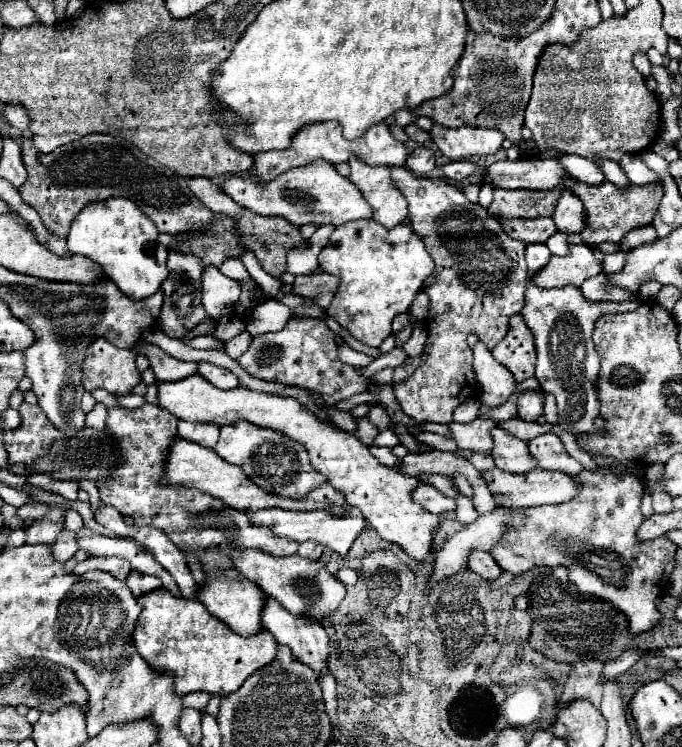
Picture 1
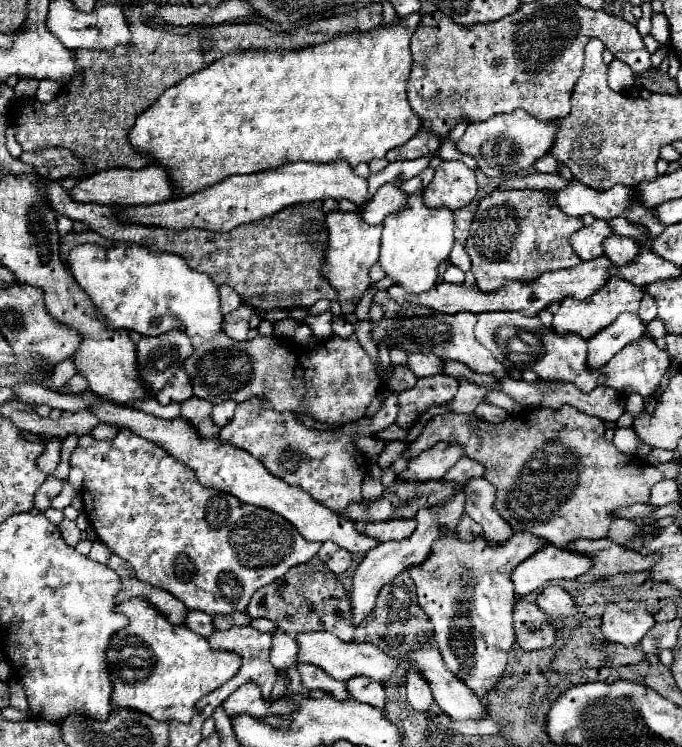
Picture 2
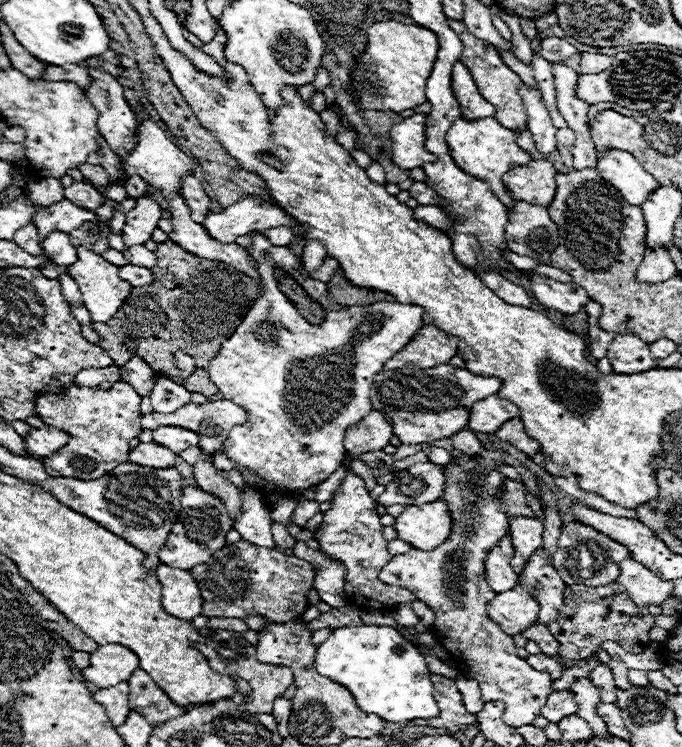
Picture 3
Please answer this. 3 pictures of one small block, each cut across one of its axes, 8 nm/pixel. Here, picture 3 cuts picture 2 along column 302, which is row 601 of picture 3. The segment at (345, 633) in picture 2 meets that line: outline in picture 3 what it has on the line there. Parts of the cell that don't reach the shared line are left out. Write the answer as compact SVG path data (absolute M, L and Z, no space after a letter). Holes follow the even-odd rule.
M618 582L602 588L586 588L582 584L566 586L564 602L566 604L562 606L560 616L552 624L548 624L550 632L560 642L560 656L566 656L570 660L588 658L608 640L620 644L630 654L640 654L652 642L648 632L656 624L656 618L648 612L648 608L638 608L626 594L626 588L622 588L622 584Z

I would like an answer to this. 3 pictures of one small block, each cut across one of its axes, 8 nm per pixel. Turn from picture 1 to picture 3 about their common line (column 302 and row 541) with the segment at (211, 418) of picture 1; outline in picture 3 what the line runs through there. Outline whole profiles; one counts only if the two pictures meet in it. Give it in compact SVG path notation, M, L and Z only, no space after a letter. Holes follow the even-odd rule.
M442 500L422 506L406 506L406 510L396 518L394 528L398 538L414 548L434 550L448 540L452 532L452 516L448 504Z

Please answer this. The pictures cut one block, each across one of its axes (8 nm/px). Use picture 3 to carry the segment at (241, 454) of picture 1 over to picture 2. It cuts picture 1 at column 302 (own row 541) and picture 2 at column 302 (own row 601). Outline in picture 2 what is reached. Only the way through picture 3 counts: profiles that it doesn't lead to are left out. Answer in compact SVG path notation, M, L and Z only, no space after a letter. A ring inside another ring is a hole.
M388 394L382 408L374 416L364 416L356 422L348 422L334 430L316 430L306 426L294 412L274 410L266 398L252 398L250 402L242 402L236 406L234 418L230 424L222 426L220 438L250 452L258 458L266 470L290 486L298 486L322 502L330 510L344 510L350 502L360 502L360 484L366 476L366 462L362 452L358 450L354 438L356 436L374 436L394 424L398 414L398 396ZM292 450L296 454L296 468L290 468L282 462L282 454Z

